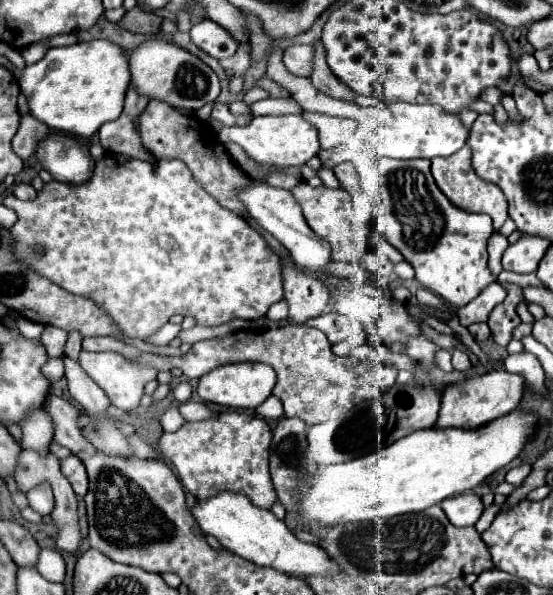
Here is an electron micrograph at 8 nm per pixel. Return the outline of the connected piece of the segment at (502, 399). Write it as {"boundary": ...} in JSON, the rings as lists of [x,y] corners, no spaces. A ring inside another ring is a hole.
{"boundary":[[[490,371],[484,375],[476,375],[458,383],[452,383],[444,389],[442,395],[442,407],[440,407],[440,419],[438,427],[448,427],[448,425],[458,425],[458,427],[480,427],[492,419],[498,419],[506,415],[508,411],[516,409],[522,395],[526,391],[524,377],[508,371]]]}

